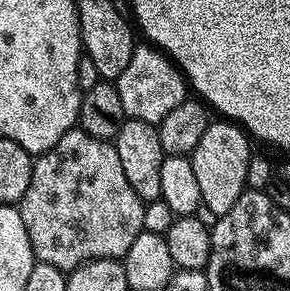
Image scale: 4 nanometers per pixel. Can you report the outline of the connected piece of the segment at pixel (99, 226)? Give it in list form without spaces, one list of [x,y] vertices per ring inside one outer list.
[[[75,129],[64,133],[64,137],[60,137],[60,141],[56,141],[56,145],[52,145],[52,149],[48,149],[43,155],[37,156],[33,162],[34,168],[32,169],[31,181],[21,202],[17,204],[17,209],[24,221],[24,229],[28,229],[28,241],[34,250],[35,260],[48,265],[56,265],[56,269],[67,273],[75,271],[81,263],[87,263],[93,259],[125,260],[128,249],[132,246],[132,241],[136,241],[136,237],[143,230],[145,206],[142,199],[136,197],[136,192],[133,191],[132,185],[128,185],[128,181],[124,177],[124,169],[120,165],[120,157],[116,153],[113,142],[108,139],[98,140],[81,129]]]

